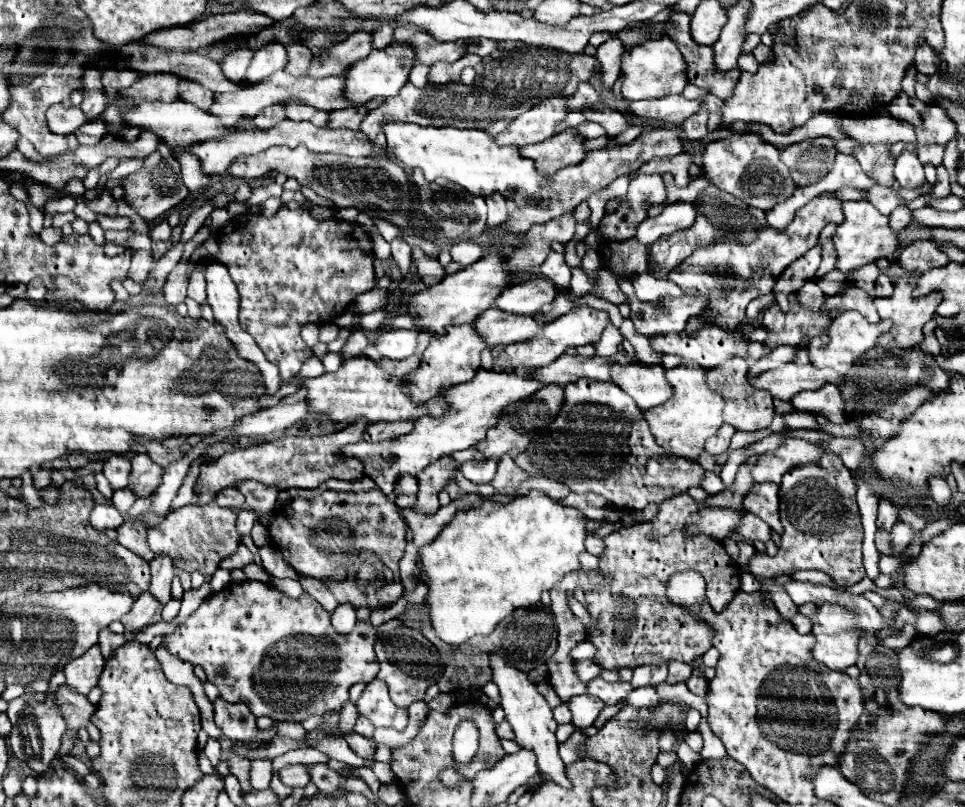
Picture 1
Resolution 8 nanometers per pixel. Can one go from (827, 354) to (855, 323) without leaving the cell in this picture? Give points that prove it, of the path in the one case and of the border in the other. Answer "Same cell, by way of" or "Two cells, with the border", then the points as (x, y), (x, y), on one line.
Same cell, by way of (843, 344)

